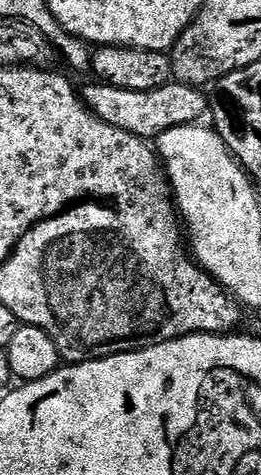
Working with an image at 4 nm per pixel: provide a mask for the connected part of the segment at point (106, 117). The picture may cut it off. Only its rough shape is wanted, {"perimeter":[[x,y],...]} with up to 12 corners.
{"perimeter":[[98,81],[83,103],[139,139],[198,124],[209,99],[190,83],[121,89]]}

